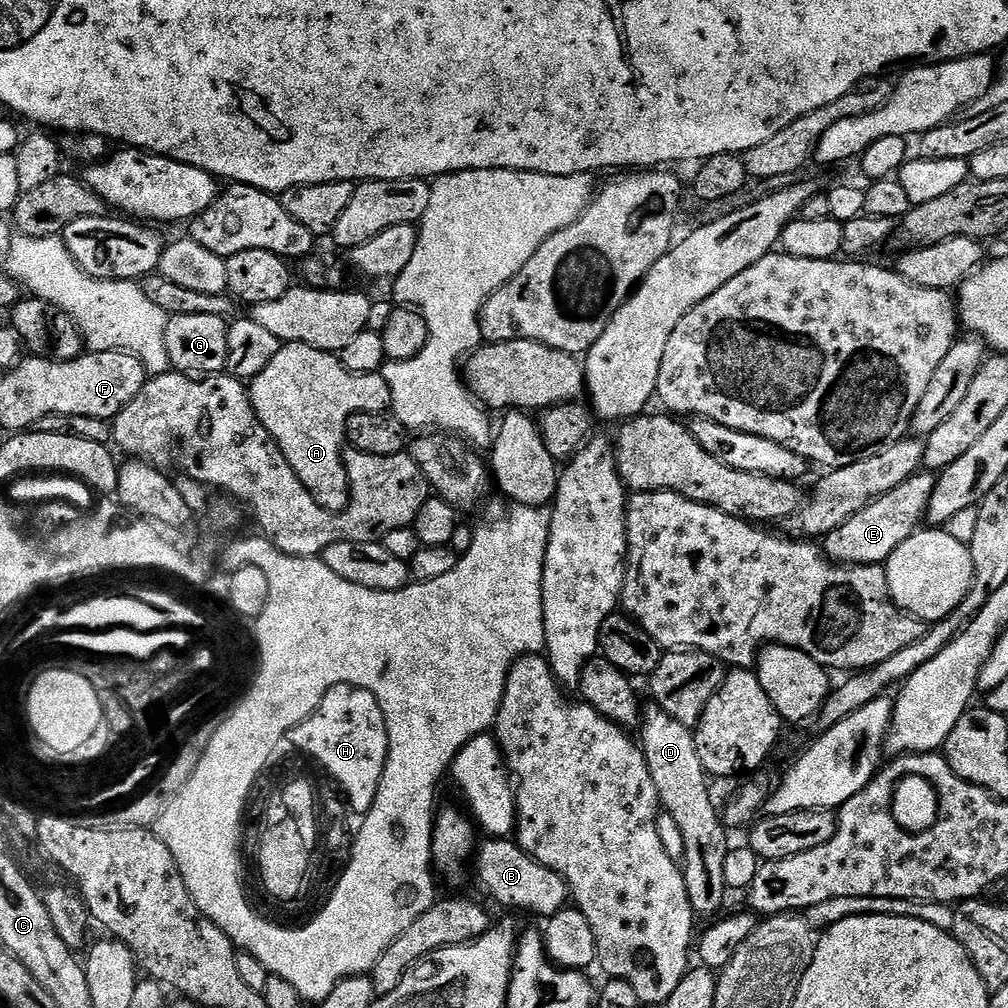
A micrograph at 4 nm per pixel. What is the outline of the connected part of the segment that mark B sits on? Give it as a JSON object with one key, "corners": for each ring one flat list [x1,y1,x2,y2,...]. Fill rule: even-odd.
{"corners":[[484,838,474,852,476,876,480,884,500,904,508,908,525,908,536,916,549,918,569,907,568,884,558,873,542,866,520,849,512,838]]}

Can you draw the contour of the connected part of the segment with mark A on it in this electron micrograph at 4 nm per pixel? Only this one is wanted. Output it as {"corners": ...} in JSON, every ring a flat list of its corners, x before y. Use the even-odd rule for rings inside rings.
{"corners":[[284,344,278,350,278,354,274,354,274,358,270,358,268,365,250,381,250,395,252,405,258,414,258,418,262,422,262,426,272,435,276,445,282,450,286,462,290,462,290,470,294,470,298,482,302,482,302,486,306,486,310,498,314,498,314,502,318,506,322,506,327,512,341,512,348,505,348,497,350,495,348,490,348,475,344,469,344,453,346,451,344,431,346,430,346,422,350,417,359,412,386,412,391,409,392,399,390,398,390,386,386,386,386,378,384,375,380,372,351,372,350,370,346,370,346,366,341,362,339,355,323,352,314,346]]}

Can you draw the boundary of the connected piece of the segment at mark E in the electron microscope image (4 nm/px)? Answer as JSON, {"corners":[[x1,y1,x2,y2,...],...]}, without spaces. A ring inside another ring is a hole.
{"corners":[[921,470,906,482,902,482,902,486,890,490,890,494,886,494,882,498,870,502,870,506,858,510,858,514,854,514,854,518,846,518,846,522,842,522,842,526,838,526,838,530,830,530,830,534,823,537,822,547,825,556,833,564,883,565,890,558,890,554,894,554,894,550,898,550,898,546,902,546,902,542,906,542,906,538,910,538,925,523,930,506,930,494,934,494,936,479,937,477,933,473]]}

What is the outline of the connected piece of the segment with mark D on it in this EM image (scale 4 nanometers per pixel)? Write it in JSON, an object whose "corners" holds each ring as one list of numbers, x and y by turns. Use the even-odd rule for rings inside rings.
{"corners":[[652,702,639,717,639,730,638,743,644,749,646,766,650,766,650,778,654,778,654,786,658,786,661,809,674,818,686,842,682,871,686,894,690,894,690,906,697,917,715,917,726,895,725,867,730,832,724,827,721,809,712,801,712,792,708,789,710,777,702,766,702,758,698,758,693,729,682,726,678,718,672,718,666,710]]}

